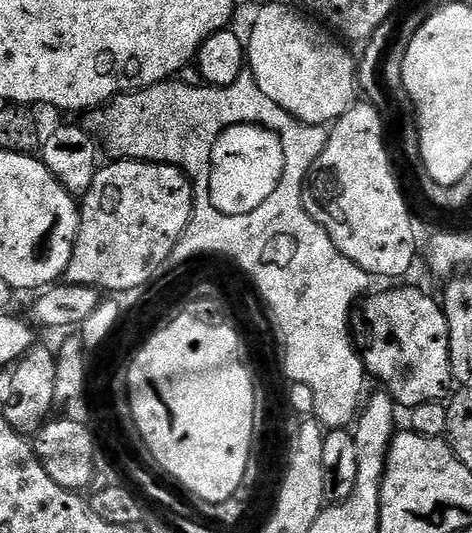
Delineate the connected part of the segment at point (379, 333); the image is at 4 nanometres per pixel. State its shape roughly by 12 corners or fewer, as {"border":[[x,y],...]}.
{"border":[[396,287],[364,307],[367,374],[404,409],[453,386],[443,306]]}

